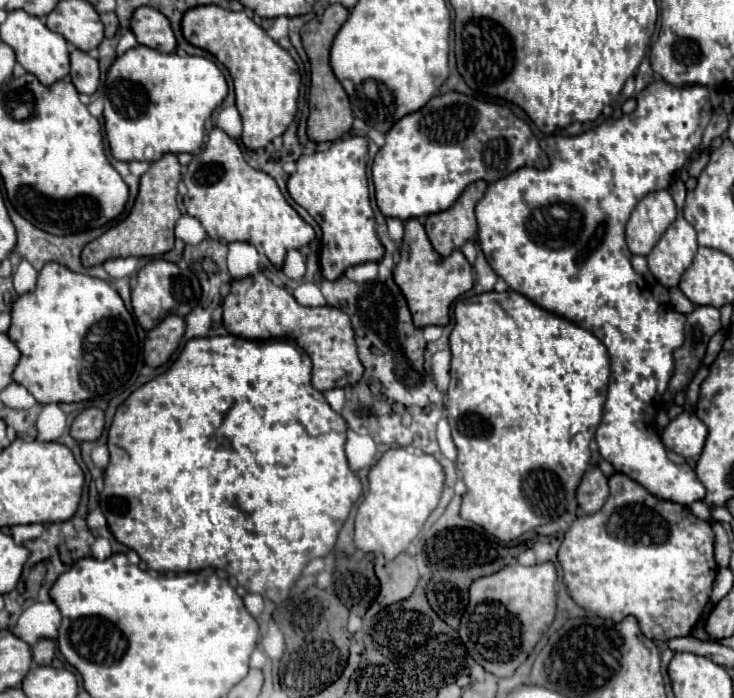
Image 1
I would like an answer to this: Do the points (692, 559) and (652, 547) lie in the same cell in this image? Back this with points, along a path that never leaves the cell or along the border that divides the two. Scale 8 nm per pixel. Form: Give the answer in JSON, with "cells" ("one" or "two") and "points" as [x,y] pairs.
{"cells":"one","points":[[670,555]]}

